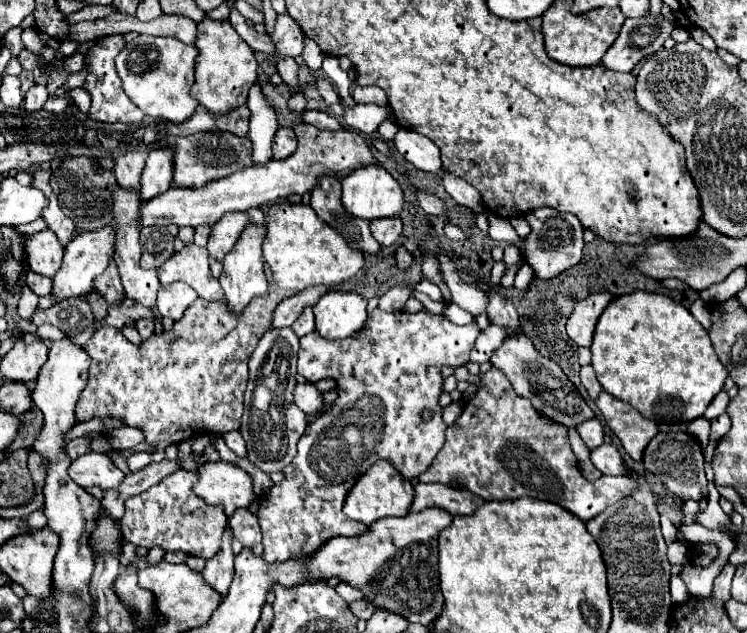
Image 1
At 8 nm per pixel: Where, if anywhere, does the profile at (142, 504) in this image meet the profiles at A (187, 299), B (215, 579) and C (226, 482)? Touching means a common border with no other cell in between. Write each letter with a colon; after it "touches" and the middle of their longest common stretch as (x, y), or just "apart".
A: apart
B: touches (220, 544)
C: touches (203, 499)

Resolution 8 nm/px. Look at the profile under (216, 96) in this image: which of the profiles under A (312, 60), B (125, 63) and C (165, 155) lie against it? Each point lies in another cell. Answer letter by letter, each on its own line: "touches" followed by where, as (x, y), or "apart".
A: apart
B: touches (194, 77)
C: apart

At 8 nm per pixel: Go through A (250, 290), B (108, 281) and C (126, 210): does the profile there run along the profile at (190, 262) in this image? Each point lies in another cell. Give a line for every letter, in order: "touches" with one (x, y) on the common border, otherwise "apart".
A: touches (221, 286)
B: apart
C: touches (158, 277)

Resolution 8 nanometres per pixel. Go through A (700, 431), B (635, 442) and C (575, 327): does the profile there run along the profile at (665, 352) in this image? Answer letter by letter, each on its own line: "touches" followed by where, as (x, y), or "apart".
A: touches (696, 418)
B: touches (631, 406)
C: touches (598, 320)

